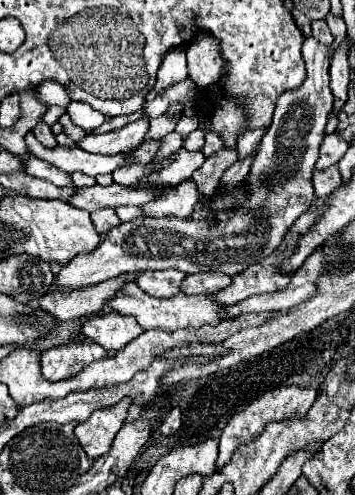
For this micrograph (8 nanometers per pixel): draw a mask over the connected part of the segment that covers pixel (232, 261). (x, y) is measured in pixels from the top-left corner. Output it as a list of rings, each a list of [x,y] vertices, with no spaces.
[[[305,36],[303,58],[305,58],[305,66],[307,66],[307,78],[299,88],[287,90],[285,94],[279,96],[277,108],[273,114],[273,122],[257,148],[255,162],[253,162],[251,174],[247,178],[247,182],[251,182],[251,186],[255,186],[255,190],[251,190],[253,194],[247,200],[247,206],[239,206],[239,214],[231,214],[231,222],[227,222],[227,226],[219,226],[219,230],[203,230],[203,218],[199,222],[195,222],[195,220],[181,220],[181,218],[171,218],[171,216],[167,216],[167,218],[137,218],[137,220],[119,224],[105,234],[105,238],[93,252],[79,254],[69,264],[65,264],[61,268],[61,272],[55,276],[53,286],[57,290],[81,290],[81,288],[95,286],[107,278],[115,278],[123,272],[169,270],[169,268],[183,270],[185,274],[223,272],[223,274],[235,276],[235,274],[243,272],[247,266],[263,262],[269,254],[273,254],[275,246],[279,246],[279,242],[283,242],[283,234],[287,234],[291,224],[313,202],[311,174],[313,174],[313,166],[319,156],[319,144],[325,136],[327,118],[333,110],[333,94],[329,88],[329,62],[331,62],[329,48],[325,44],[321,44],[319,40],[315,40],[313,36]]]

